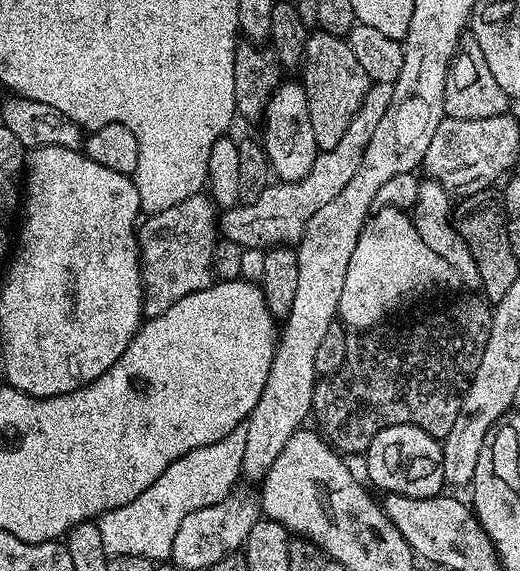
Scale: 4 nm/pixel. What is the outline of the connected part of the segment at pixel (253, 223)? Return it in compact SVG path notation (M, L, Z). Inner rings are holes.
M371 82L362 107L358 107L358 115L354 115L354 119L350 119L350 127L346 127L346 135L342 135L342 140L332 149L317 152L310 175L297 181L277 180L269 183L258 199L233 205L219 214L218 229L223 240L238 243L246 251L274 249L277 245L295 246L306 231L306 223L310 223L312 216L324 204L330 203L330 199L334 199L334 195L338 195L338 191L350 183L354 171L358 171L358 163L362 163L362 155L382 115L386 115L386 107L390 107L392 96L392 83Z

